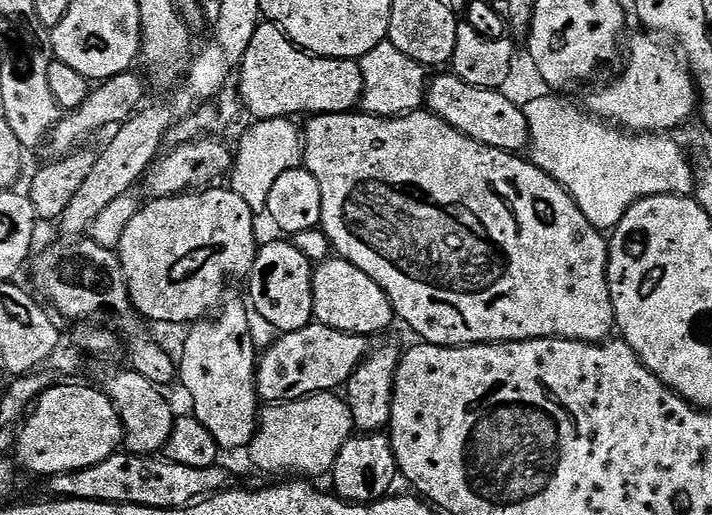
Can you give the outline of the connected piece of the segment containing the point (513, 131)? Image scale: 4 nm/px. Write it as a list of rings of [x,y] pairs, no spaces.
[[[454,74],[431,77],[426,88],[426,108],[438,118],[442,118],[454,130],[474,138],[474,142],[482,142],[486,146],[494,146],[498,150],[506,150],[517,154],[528,147],[528,123],[523,107],[515,104],[503,91],[494,88],[470,86],[470,82],[462,82]]]

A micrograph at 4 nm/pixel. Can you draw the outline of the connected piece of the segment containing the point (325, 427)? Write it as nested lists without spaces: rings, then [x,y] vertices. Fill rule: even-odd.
[[[335,391],[310,393],[308,396],[300,397],[297,400],[282,401],[280,403],[265,403],[263,407],[259,409],[256,433],[252,439],[252,443],[249,444],[246,449],[246,455],[252,459],[254,467],[261,468],[264,472],[292,472],[288,474],[303,474],[308,478],[316,478],[312,476],[320,476],[323,472],[324,475],[331,473],[334,462],[338,458],[338,450],[342,450],[342,446],[352,435],[354,435],[354,429],[347,399],[345,399],[343,395],[337,394]]]

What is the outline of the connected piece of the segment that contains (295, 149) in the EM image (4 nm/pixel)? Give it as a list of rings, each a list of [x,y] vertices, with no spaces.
[[[282,116],[256,120],[245,130],[239,148],[236,148],[236,159],[230,173],[230,187],[254,213],[260,214],[267,209],[270,189],[274,187],[274,182],[278,182],[278,178],[282,178],[282,174],[286,174],[286,170],[294,170],[303,165],[304,137],[296,124],[295,119]]]

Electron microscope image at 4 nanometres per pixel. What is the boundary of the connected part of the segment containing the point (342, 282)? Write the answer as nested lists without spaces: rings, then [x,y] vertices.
[[[329,258],[322,264],[315,265],[312,274],[314,302],[312,311],[315,319],[334,330],[348,332],[350,335],[375,337],[375,332],[384,332],[394,321],[392,304],[387,294],[358,266],[348,260]]]

